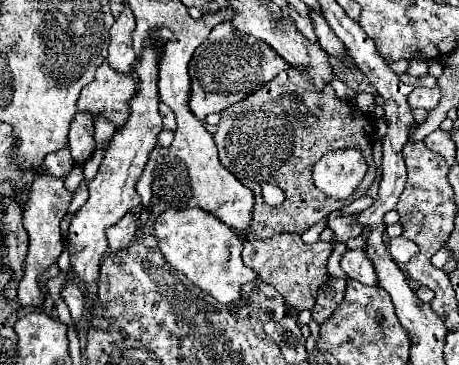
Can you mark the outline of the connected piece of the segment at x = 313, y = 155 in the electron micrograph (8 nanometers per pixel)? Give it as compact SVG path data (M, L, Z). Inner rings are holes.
M297 69L281 71L259 91L221 111L221 121L217 123L217 131L213 135L219 159L225 169L231 171L257 197L251 223L253 233L241 239L267 239L277 233L305 233L331 211L343 209L345 205L362 197L371 187L377 171L371 151L375 121L375 115L365 115L355 105L341 101L331 85L327 85L323 93L317 93L309 77ZM335 149L359 149L363 151L363 157L369 165L363 181L349 199L333 199L325 195L311 179L315 161L319 161L327 151ZM263 183L275 183L285 193L283 205L261 205Z

